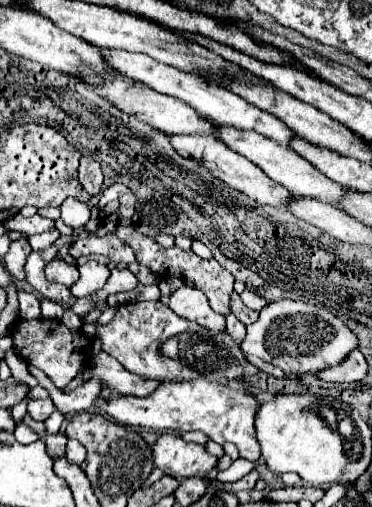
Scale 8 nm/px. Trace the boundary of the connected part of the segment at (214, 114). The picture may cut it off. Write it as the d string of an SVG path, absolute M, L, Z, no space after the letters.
M99 47L101 51L101 57L105 59L105 63L109 63L111 69L119 71L121 75L133 79L133 81L139 81L143 85L147 85L149 89L157 91L157 93L163 93L163 95L173 95L175 99L181 99L183 103L189 103L199 115L207 117L207 119L213 119L217 123L223 123L223 125L233 125L237 129L243 129L243 131L257 131L281 145L289 145L289 139L295 137L295 133L285 127L285 123L281 123L275 115L269 115L267 111L261 111L257 107L253 107L251 103L247 103L245 99L213 85L213 83L205 83L199 75L193 75L193 73L185 73L185 71L177 71L177 67L169 67L149 55L141 55L141 53L131 53L131 51L121 51L121 49L107 49L107 47Z

